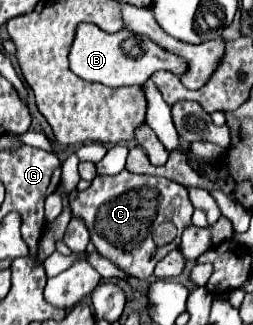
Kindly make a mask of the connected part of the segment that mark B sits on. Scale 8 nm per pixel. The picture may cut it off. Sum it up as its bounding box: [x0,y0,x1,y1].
[69,23,185,87]

